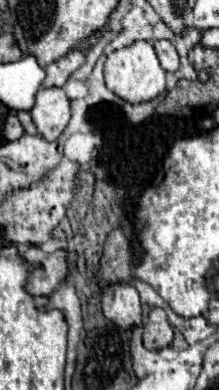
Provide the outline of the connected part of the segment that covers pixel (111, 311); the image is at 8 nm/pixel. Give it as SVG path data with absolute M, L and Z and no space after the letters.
M130 283L106 287L102 291L102 313L120 329L138 327L142 323L138 291Z

